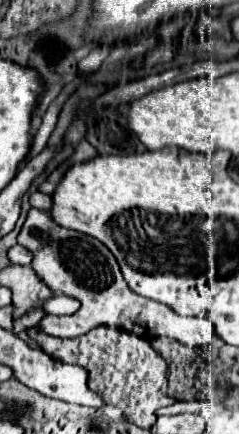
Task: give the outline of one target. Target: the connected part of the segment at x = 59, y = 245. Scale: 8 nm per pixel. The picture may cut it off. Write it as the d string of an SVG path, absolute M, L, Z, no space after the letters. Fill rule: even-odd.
M62 162L38 186L40 192L30 194L32 208L30 208L28 218L18 234L18 244L28 248L34 254L34 260L30 266L34 268L38 278L44 280L44 284L52 292L62 292L66 296L72 296L82 306L72 316L44 316L44 320L40 322L38 328L54 338L78 338L78 336L94 330L94 326L96 328L98 326L116 326L116 328L122 328L130 334L136 334L136 336L148 338L148 340L158 338L158 336L168 336L168 338L174 338L182 344L208 346L216 334L214 324L210 324L210 320L184 318L160 302L138 296L136 292L132 292L128 288L126 280L122 278L122 272L118 268L116 258L102 242L98 242L92 236L60 228L54 220L50 220L50 214L42 212L42 210L48 210L52 206L52 198L48 194L54 192L58 178L64 176L66 168L70 168L70 166L66 162ZM34 208L38 208L38 210L34 210Z

